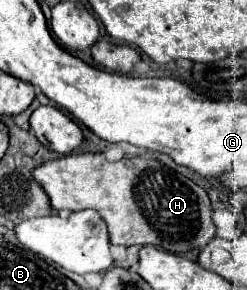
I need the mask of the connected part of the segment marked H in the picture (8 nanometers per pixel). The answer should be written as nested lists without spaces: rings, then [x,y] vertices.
[[[78,152],[36,166],[32,176],[48,194],[54,210],[96,210],[108,226],[112,244],[152,244],[168,252],[174,250],[176,254],[184,254],[192,248],[202,248],[216,234],[216,226],[210,218],[212,208],[208,194],[160,160],[136,156],[108,162],[102,152]]]

